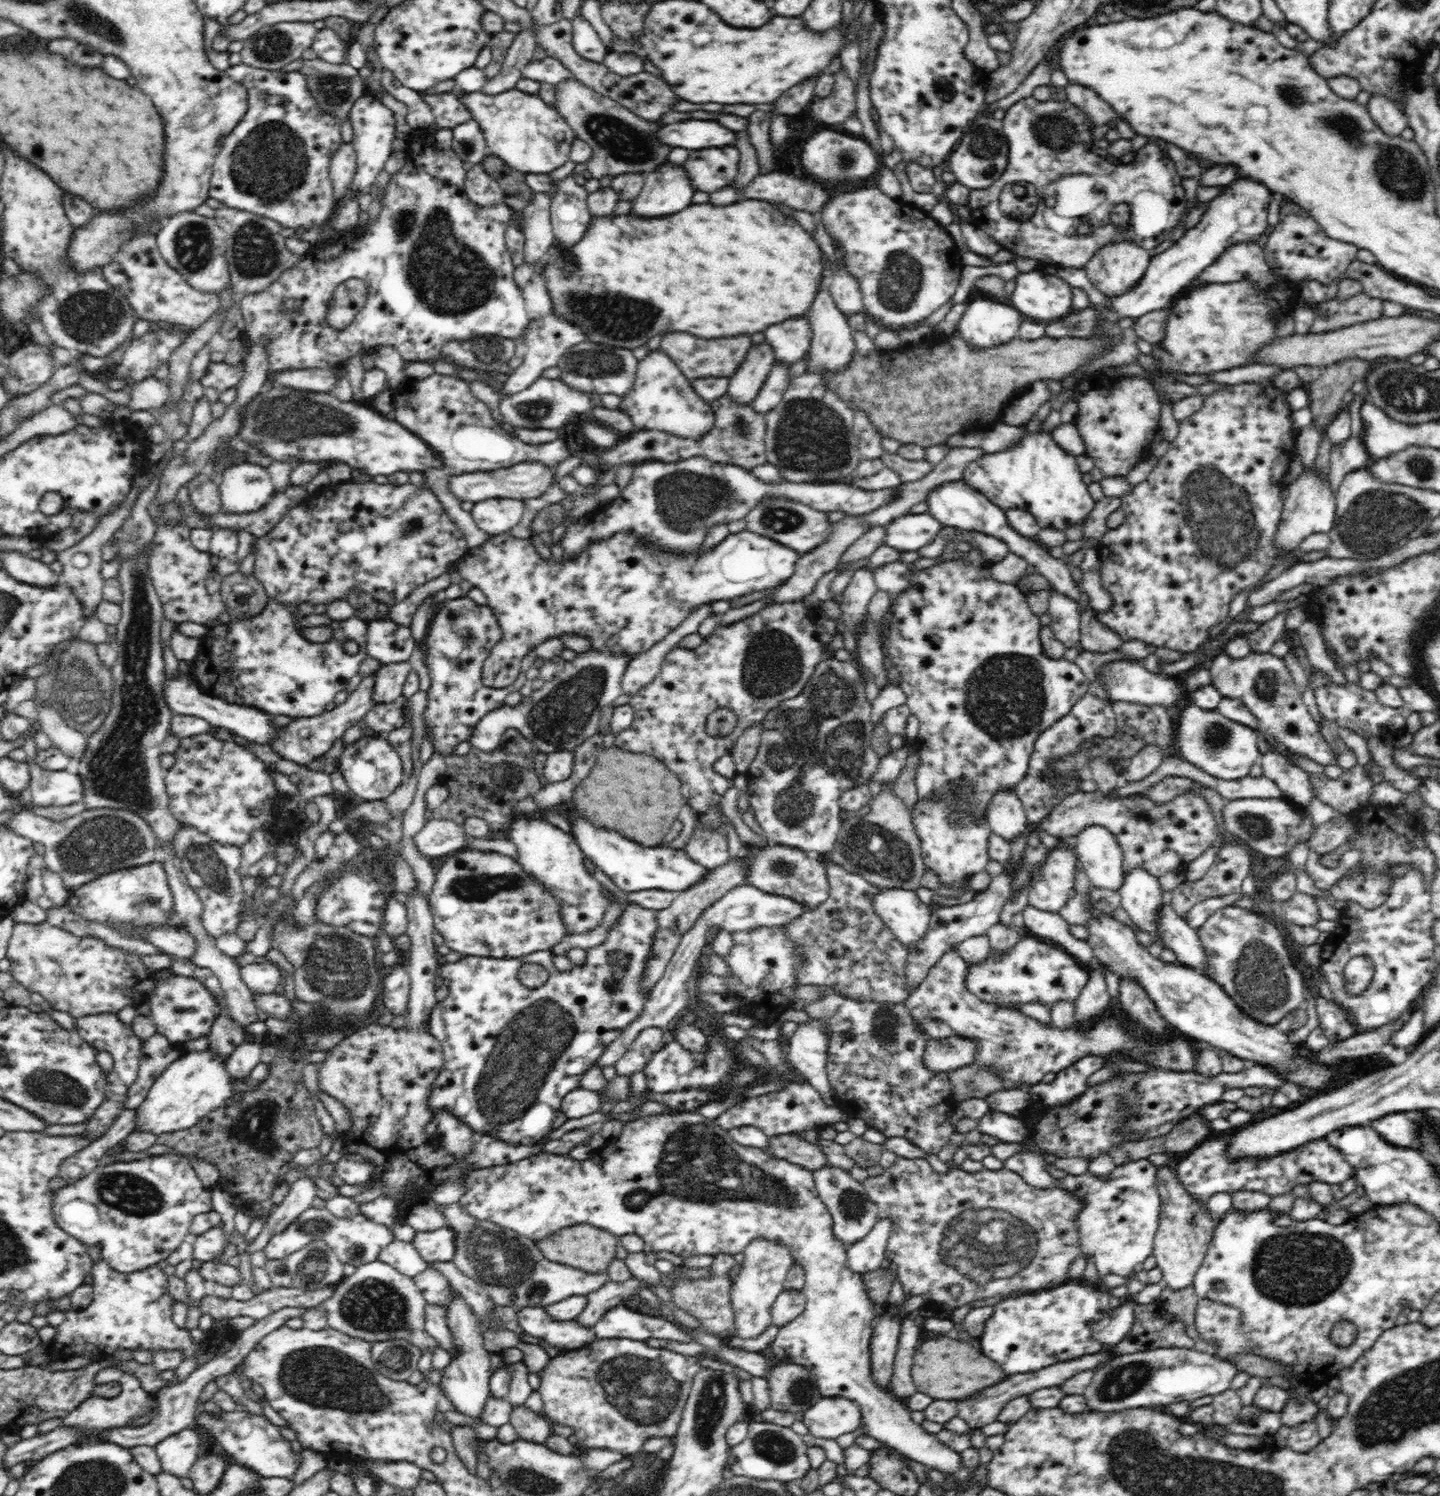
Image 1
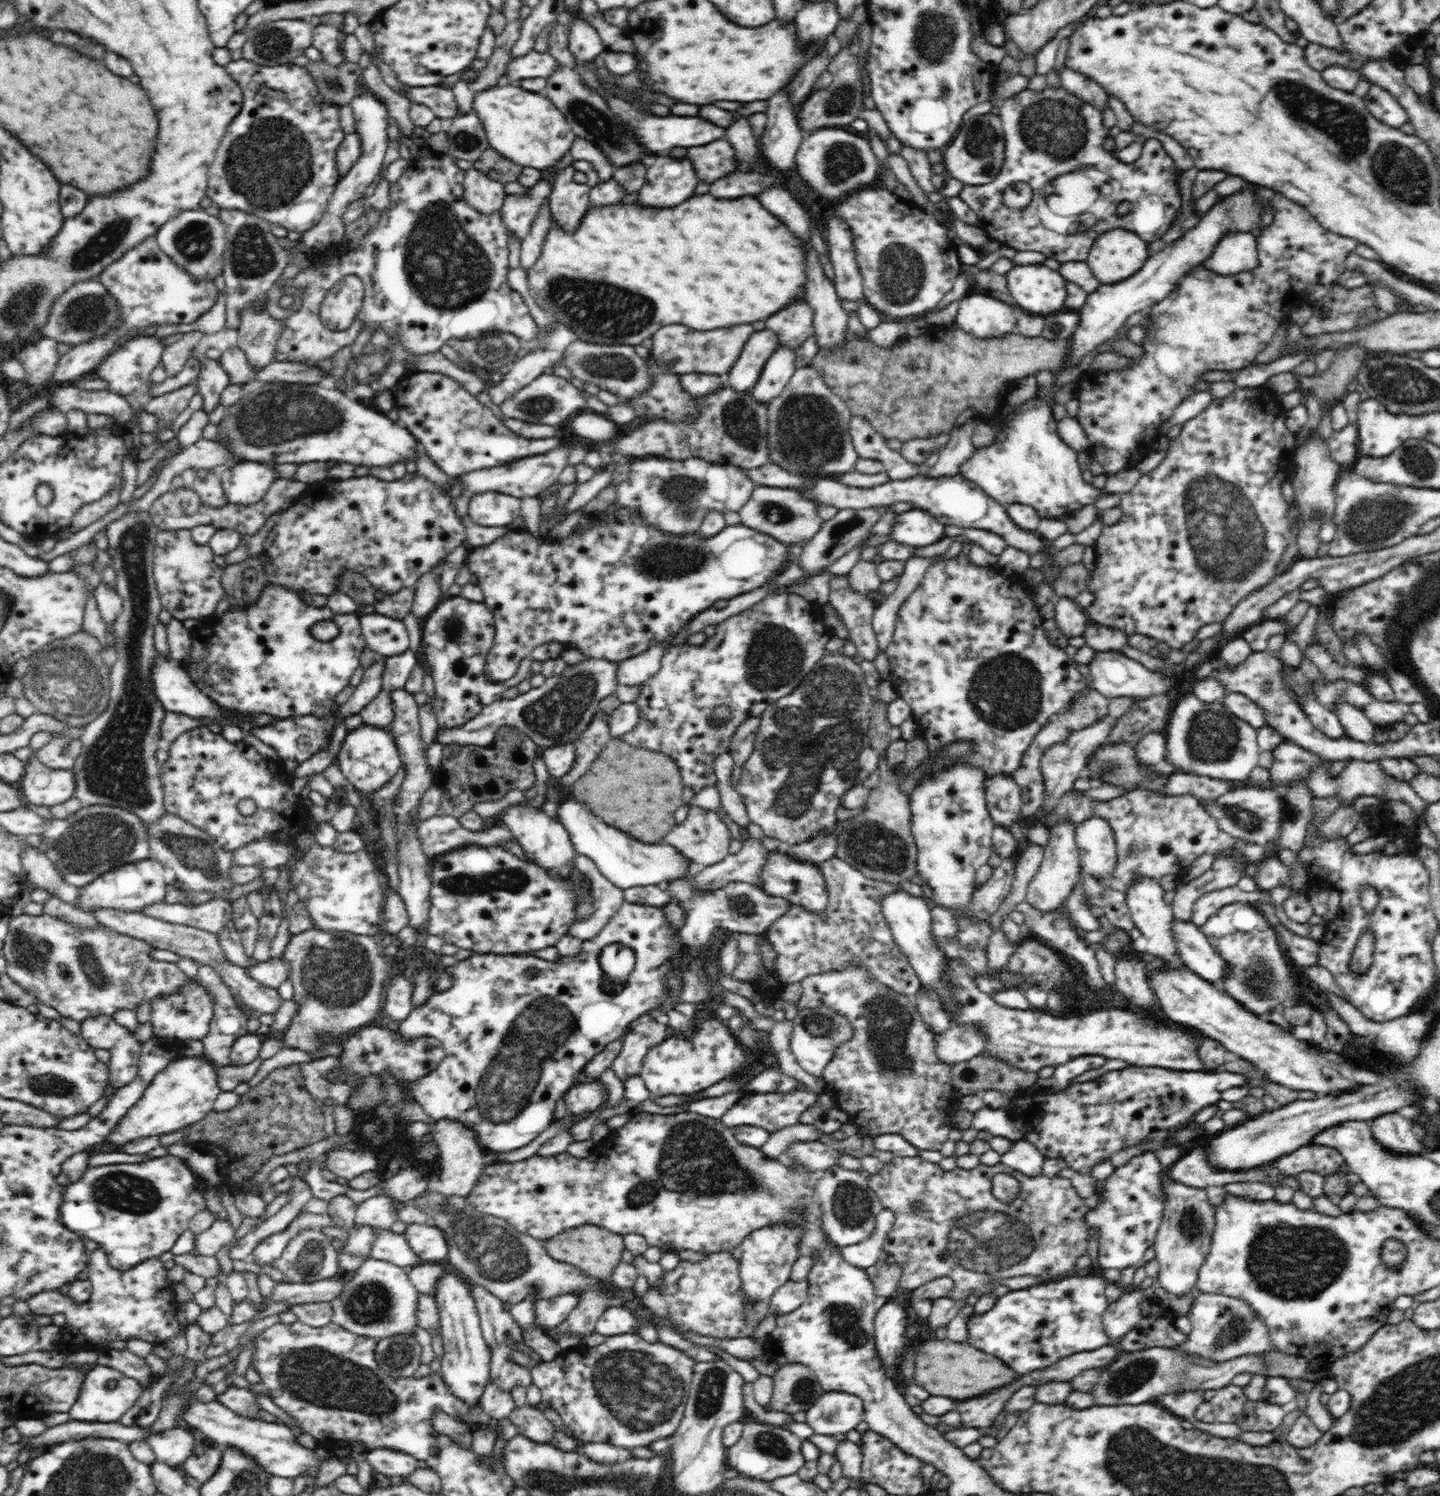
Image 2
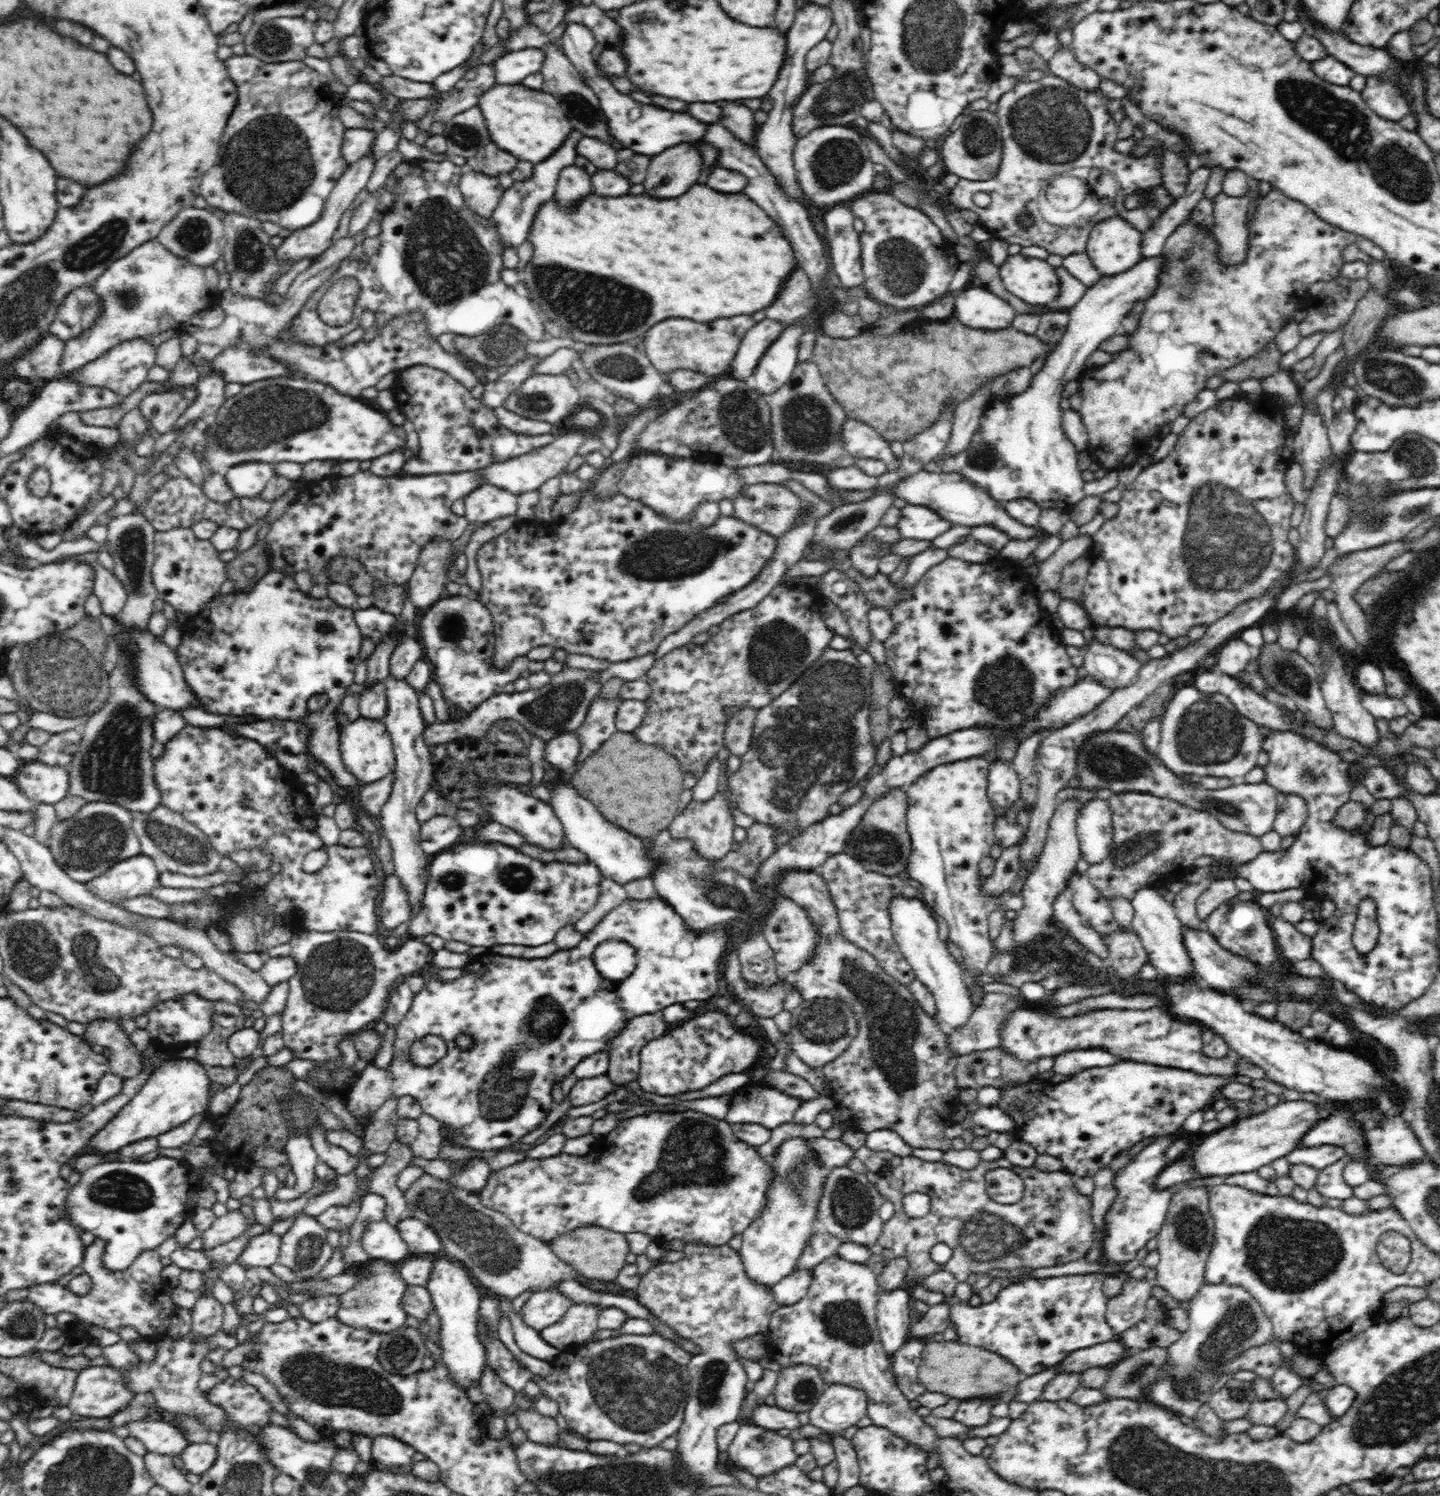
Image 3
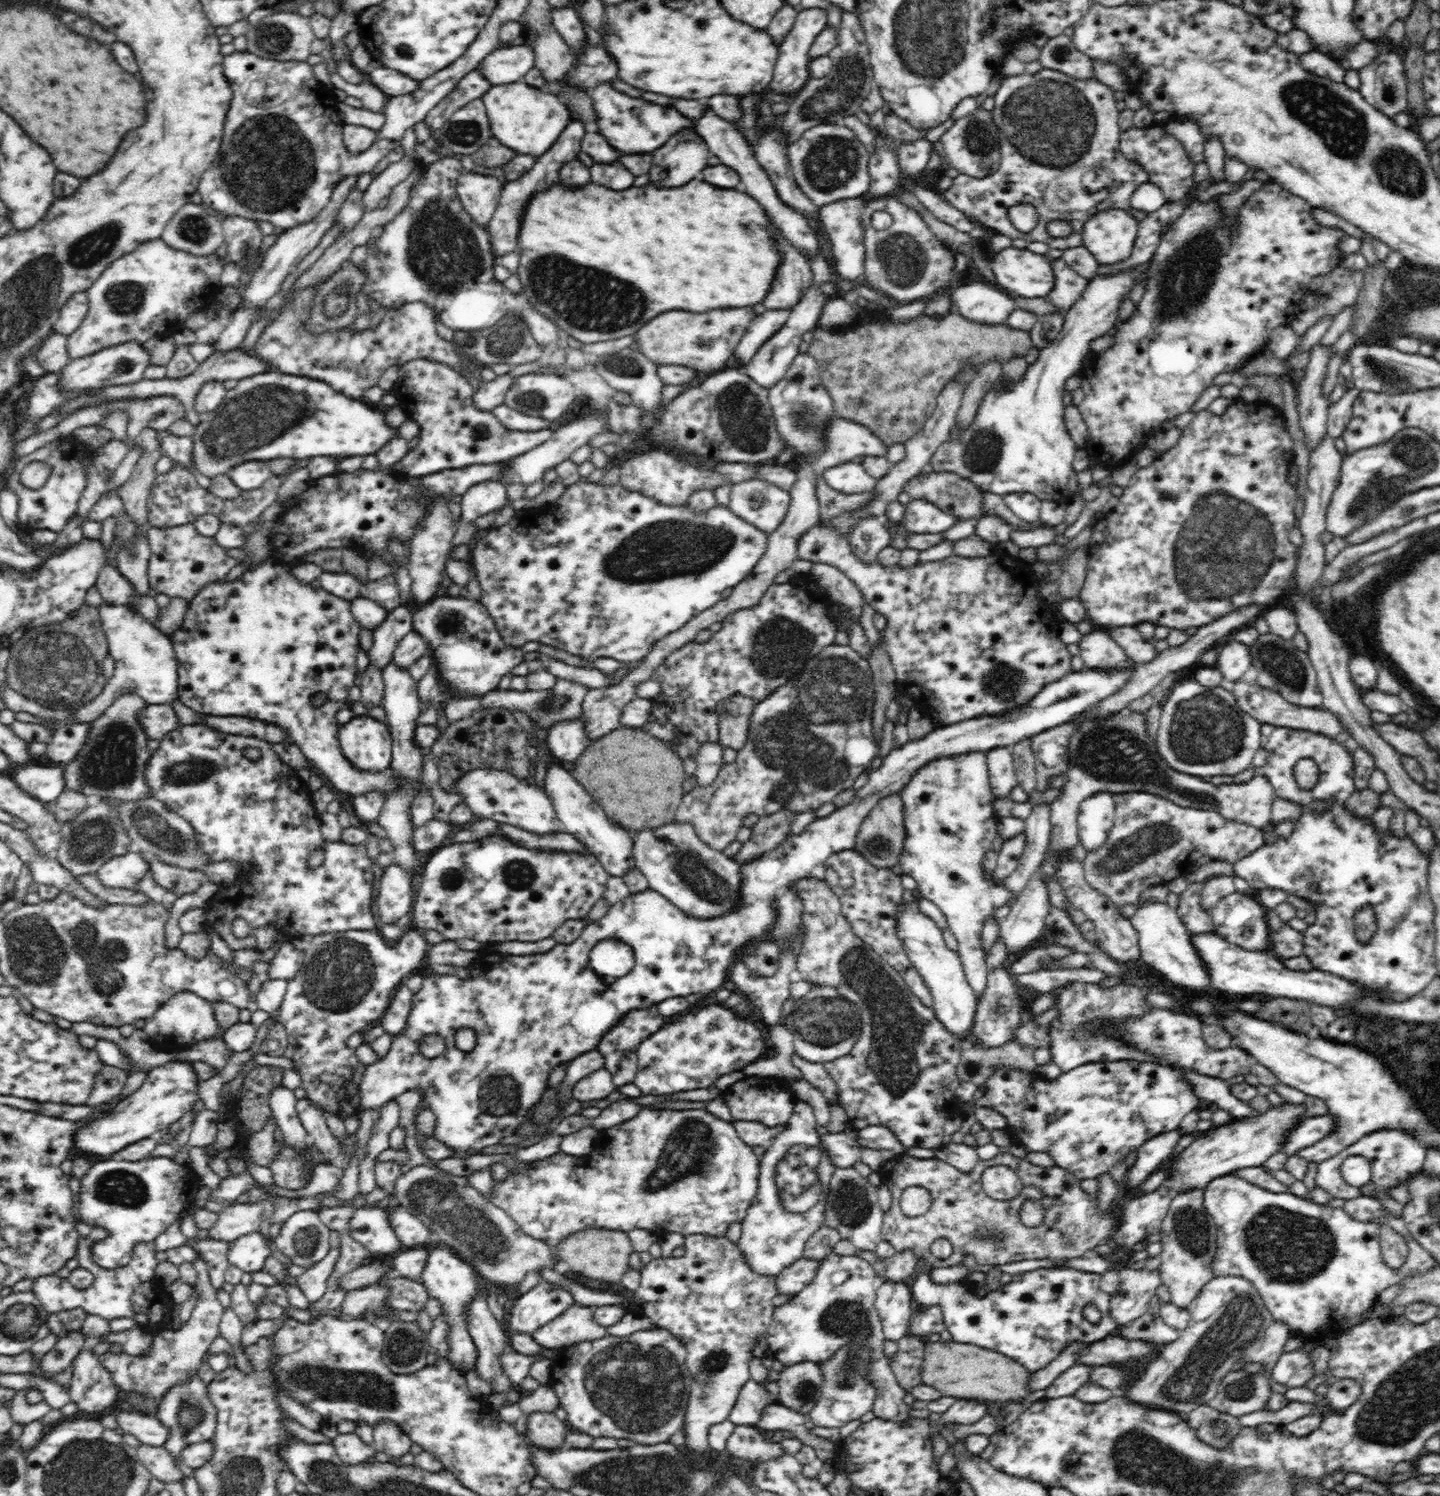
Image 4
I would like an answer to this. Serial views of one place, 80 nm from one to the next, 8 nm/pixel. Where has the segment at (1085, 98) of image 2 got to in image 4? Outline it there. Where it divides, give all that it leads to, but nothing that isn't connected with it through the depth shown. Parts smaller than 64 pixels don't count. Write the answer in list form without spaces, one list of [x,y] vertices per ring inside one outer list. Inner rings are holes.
[[[1064,34],[1049,37],[1049,41],[1040,51],[1039,61],[1043,68],[1063,72],[1078,80],[1089,80],[1094,77],[1092,59],[1082,54]]]

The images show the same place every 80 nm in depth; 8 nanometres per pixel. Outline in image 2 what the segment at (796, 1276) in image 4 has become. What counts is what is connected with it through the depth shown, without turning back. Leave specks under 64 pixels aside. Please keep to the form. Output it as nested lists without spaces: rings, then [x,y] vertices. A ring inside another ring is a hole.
[[[788,1280],[772,1294],[770,1309],[778,1315],[791,1314],[807,1300],[808,1281]]]

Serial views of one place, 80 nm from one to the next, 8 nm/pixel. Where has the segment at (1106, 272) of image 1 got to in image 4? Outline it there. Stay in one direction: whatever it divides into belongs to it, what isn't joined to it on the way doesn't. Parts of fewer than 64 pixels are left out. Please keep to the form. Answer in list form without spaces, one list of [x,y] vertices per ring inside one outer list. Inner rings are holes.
[[[1121,208],[1100,210],[1082,228],[1083,245],[1099,264],[1128,260],[1138,234],[1138,221]]]

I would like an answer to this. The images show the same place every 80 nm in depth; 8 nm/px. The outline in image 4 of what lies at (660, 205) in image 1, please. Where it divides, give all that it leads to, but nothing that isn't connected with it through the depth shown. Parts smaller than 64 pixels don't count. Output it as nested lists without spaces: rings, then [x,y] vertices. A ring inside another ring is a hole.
[[[680,132],[652,156],[650,184],[658,188],[678,188],[699,178],[706,168],[710,150],[697,132]]]

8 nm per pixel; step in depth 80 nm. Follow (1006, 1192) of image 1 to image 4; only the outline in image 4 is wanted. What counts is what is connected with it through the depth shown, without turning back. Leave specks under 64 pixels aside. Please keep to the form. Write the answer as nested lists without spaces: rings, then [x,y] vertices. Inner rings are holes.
[[[1000,1152],[989,1160],[979,1160],[977,1165],[967,1173],[938,1158],[918,1159],[908,1154],[897,1154],[893,1159],[883,1161],[877,1170],[881,1176],[881,1184],[891,1191],[891,1207],[884,1213],[881,1240],[886,1240],[895,1248],[895,1252],[911,1250],[917,1260],[924,1260],[932,1268],[938,1268],[945,1264],[937,1259],[930,1252],[930,1245],[938,1238],[947,1238],[952,1245],[953,1253],[949,1256],[947,1267],[963,1264],[964,1256],[972,1254],[980,1266],[984,1264],[1012,1264],[1018,1260],[1069,1260],[1070,1258],[1080,1258],[1089,1255],[1090,1251],[1098,1244],[1110,1242],[1112,1233],[1117,1227],[1117,1216],[1115,1216],[1114,1206],[1109,1210],[1101,1212],[1097,1201],[1097,1195],[1084,1192],[1079,1179],[1070,1171],[1058,1166],[1044,1168],[1036,1166],[1026,1158],[1016,1158],[1009,1152]],[[1008,1166],[1016,1172],[1022,1188],[1019,1196],[1014,1200],[994,1200],[990,1198],[982,1188],[981,1176],[986,1167]],[[908,1186],[919,1186],[925,1188],[931,1194],[931,1206],[928,1212],[914,1218],[906,1216],[900,1208],[901,1194]],[[1026,1200],[1040,1200],[1043,1206],[1044,1216],[1042,1224],[1035,1227],[1027,1227],[1020,1220],[1020,1206]]]

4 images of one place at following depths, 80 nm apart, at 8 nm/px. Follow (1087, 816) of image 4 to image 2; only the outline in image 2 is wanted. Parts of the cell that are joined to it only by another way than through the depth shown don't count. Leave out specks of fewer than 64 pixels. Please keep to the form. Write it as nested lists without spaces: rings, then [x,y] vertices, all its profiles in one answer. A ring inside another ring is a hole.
[[[1099,816],[1076,825],[1076,844],[1081,870],[1092,878],[1110,878],[1118,861],[1117,844],[1112,828]]]

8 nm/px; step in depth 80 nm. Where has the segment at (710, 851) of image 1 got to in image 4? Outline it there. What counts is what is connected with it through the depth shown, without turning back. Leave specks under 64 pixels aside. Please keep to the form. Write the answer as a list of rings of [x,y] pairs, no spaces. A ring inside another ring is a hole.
[[[836,645],[824,647],[822,652],[818,656],[814,656],[812,660],[808,660],[805,664],[805,668],[798,674],[796,680],[788,682],[786,686],[780,686],[776,690],[772,690],[766,698],[762,699],[762,702],[756,702],[754,710],[750,716],[750,726],[748,726],[748,738],[746,738],[746,744],[744,748],[736,750],[737,759],[733,763],[724,763],[718,773],[717,779],[709,787],[694,787],[689,793],[682,796],[680,804],[678,804],[678,810],[676,810],[676,823],[688,823],[694,826],[694,831],[698,838],[702,840],[702,843],[706,843],[706,846],[724,853],[724,850],[730,843],[737,840],[736,836],[742,826],[743,822],[748,814],[757,814],[758,816],[768,816],[768,814],[774,814],[778,810],[791,810],[792,812],[808,812],[808,810],[818,810],[822,804],[826,802],[832,802],[836,798],[836,794],[846,789],[852,789],[854,780],[860,776],[860,774],[866,773],[866,770],[871,766],[872,760],[878,756],[878,741],[874,736],[872,728],[872,709],[874,706],[874,687],[873,678],[871,675],[871,668],[869,662],[856,653],[850,645]]]

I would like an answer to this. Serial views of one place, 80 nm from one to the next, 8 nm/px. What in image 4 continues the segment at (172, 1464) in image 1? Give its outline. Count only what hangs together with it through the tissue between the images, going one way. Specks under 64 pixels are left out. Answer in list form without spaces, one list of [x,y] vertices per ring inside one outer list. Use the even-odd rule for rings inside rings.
[[[120,1406],[110,1410],[117,1424],[125,1433],[132,1434],[142,1445],[164,1447],[170,1439],[170,1431],[153,1414],[124,1411]]]

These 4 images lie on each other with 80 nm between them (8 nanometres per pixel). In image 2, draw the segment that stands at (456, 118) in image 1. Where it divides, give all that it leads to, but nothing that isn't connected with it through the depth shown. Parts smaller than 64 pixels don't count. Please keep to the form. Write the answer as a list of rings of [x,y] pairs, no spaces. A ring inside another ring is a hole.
[[[402,86],[404,96],[411,102],[425,104],[432,112],[442,120],[445,125],[451,122],[452,118],[460,116],[458,103],[454,99],[454,93],[451,88],[434,86]]]

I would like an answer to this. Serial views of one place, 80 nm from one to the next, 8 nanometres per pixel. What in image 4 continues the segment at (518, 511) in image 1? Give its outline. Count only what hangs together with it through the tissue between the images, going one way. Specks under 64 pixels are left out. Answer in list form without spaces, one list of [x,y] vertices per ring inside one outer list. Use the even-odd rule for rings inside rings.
[[[487,481],[481,484],[472,486],[462,497],[461,497],[461,515],[460,522],[457,526],[455,535],[453,536],[453,546],[460,546],[460,544],[470,543],[477,535],[478,528],[474,526],[474,521],[480,516],[486,516],[490,512],[501,512],[509,508],[508,504],[511,501],[508,499],[506,494],[506,488],[503,483],[499,481]]]

